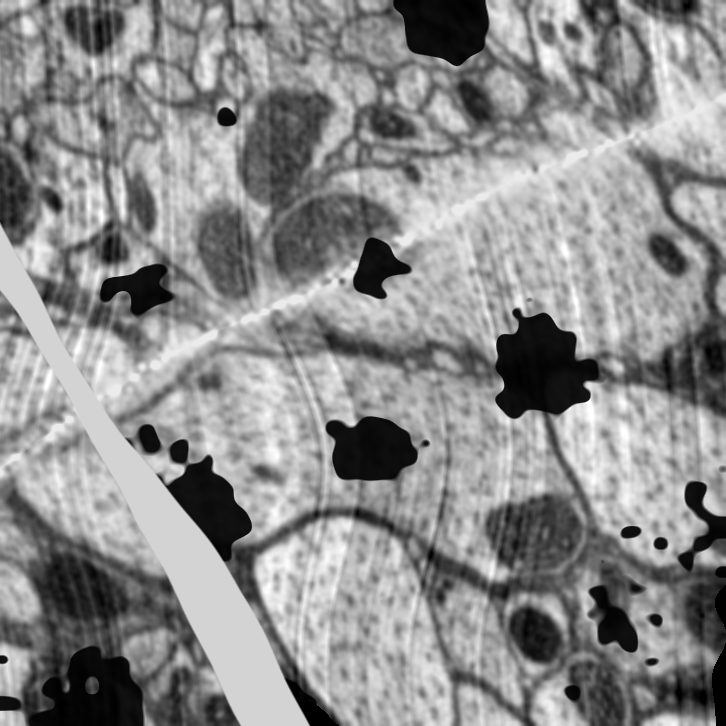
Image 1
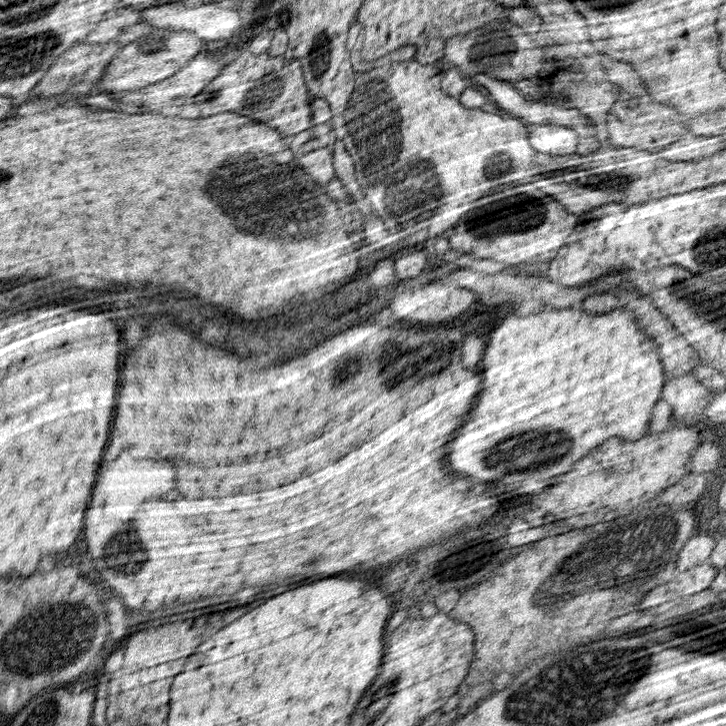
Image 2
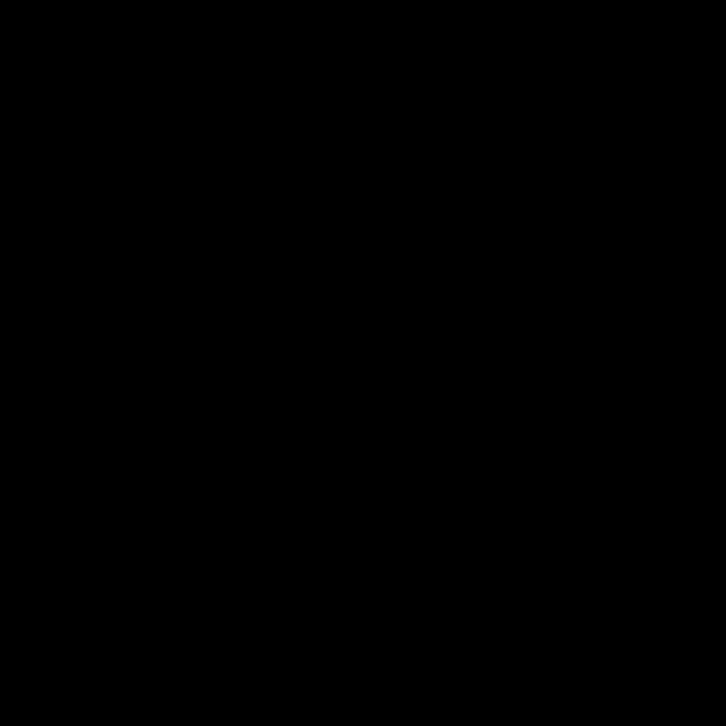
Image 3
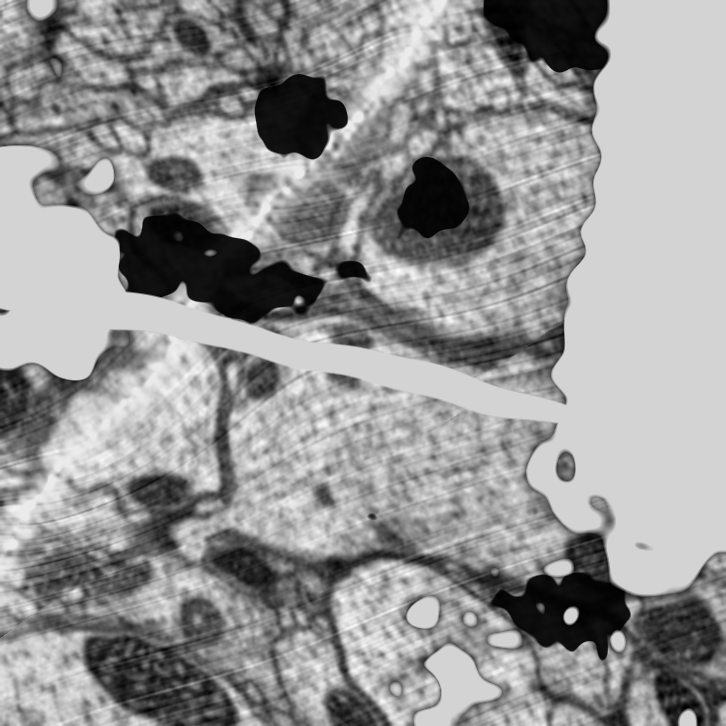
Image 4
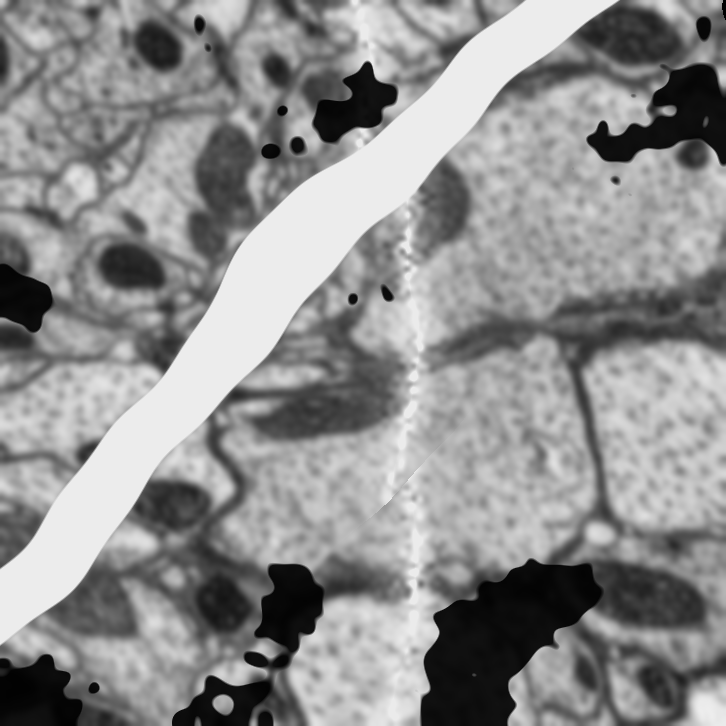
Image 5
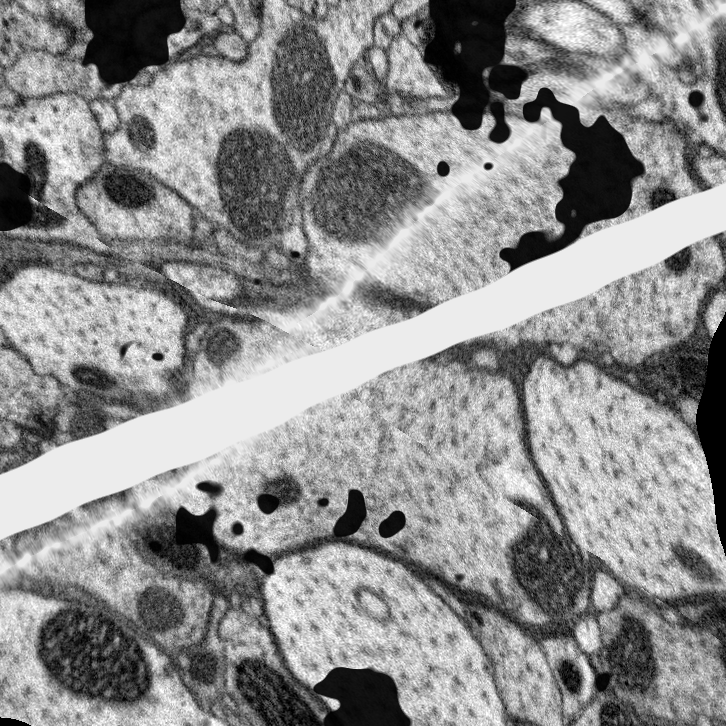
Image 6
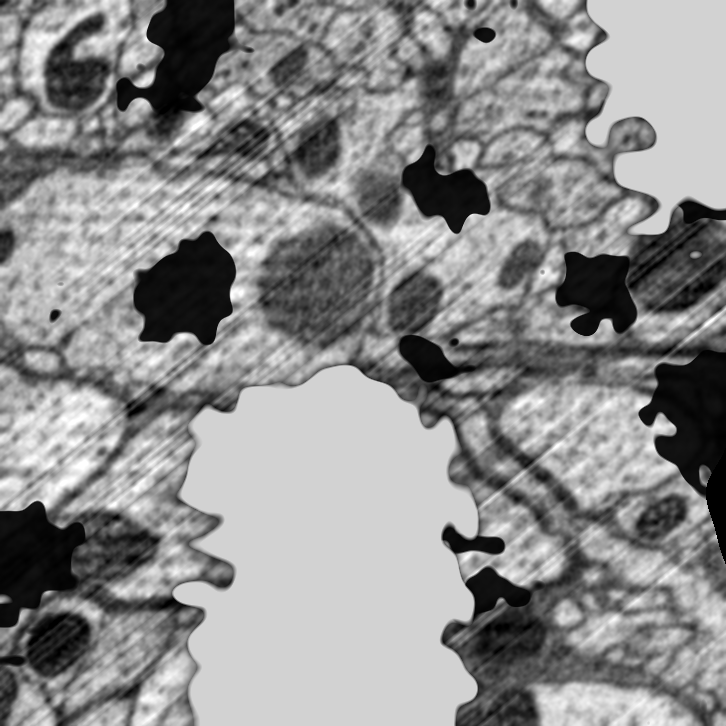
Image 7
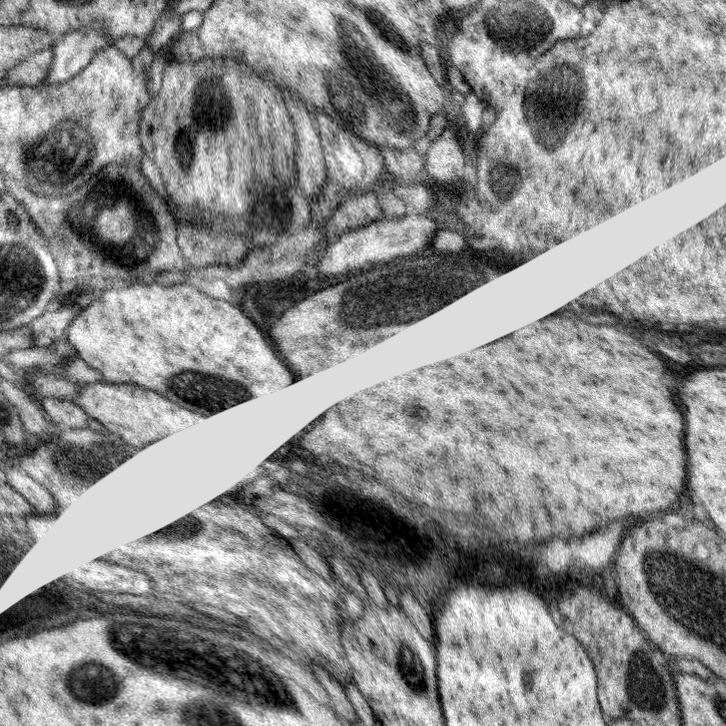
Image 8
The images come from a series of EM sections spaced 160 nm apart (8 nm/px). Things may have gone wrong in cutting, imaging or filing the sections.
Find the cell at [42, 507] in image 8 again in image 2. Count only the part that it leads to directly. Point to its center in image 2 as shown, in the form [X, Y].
[696, 551]

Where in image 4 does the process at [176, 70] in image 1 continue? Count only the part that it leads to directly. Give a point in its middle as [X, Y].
[182, 84]

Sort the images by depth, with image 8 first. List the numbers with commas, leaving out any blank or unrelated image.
8, 5, 2, 4, 6, 1, 7

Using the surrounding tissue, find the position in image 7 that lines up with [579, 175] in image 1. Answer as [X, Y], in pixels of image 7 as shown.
[86, 180]

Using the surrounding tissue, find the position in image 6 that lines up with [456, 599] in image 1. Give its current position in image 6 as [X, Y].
[503, 641]

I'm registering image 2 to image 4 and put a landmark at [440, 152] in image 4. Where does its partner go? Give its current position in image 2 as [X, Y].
[288, 164]

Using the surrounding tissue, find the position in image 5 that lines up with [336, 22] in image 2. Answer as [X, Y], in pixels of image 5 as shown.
[262, 55]

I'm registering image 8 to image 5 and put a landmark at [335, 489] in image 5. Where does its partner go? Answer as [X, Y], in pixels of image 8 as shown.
[424, 402]

